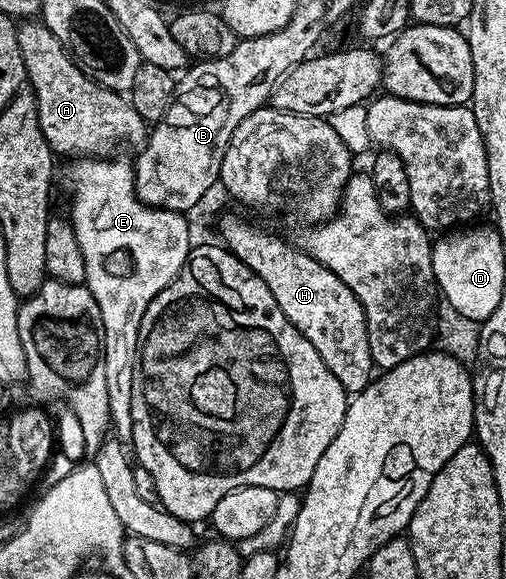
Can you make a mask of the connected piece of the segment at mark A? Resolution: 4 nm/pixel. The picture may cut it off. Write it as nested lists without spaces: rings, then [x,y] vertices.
[[[40,19],[18,23],[17,34],[25,78],[35,94],[39,126],[54,154],[68,158],[109,158],[124,144],[137,150],[146,143],[147,125],[132,102],[91,79]]]

